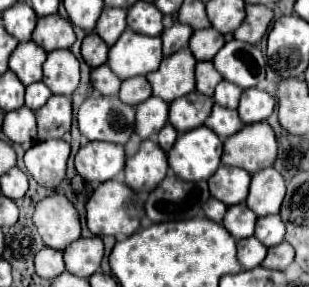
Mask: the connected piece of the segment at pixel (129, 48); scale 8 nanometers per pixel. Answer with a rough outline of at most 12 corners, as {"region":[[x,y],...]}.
{"region":[[125,30],[109,48],[121,78],[145,76],[161,64],[161,38]]}

